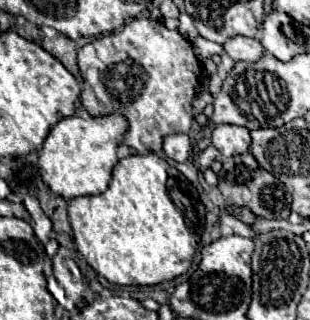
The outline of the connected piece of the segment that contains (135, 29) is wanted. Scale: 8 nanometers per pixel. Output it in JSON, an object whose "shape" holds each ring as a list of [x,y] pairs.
{"shape":[[[136,18],[126,24],[120,32],[96,38],[80,48],[78,52],[78,68],[84,80],[80,106],[90,116],[108,116],[116,112],[126,118],[128,130],[124,132],[124,144],[144,152],[154,152],[162,156],[162,140],[174,132],[190,132],[194,114],[192,114],[192,100],[200,86],[200,62],[194,54],[192,44],[180,36],[178,30],[168,30],[162,22],[152,18]]]}

